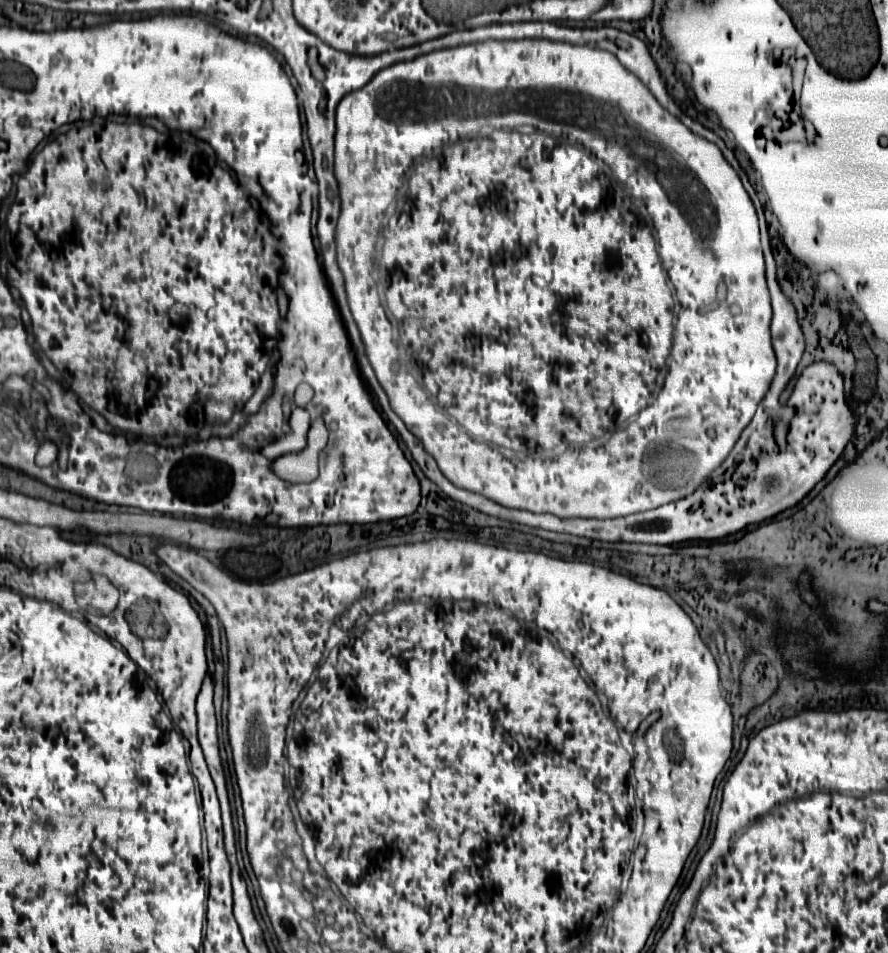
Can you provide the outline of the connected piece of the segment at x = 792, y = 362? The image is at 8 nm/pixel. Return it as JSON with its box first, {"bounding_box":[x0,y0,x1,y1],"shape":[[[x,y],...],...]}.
{"bounding_box":[767,292,805,396],"shape":[[[771,292],[771,304],[773,304],[773,314],[777,312],[785,312],[787,316],[773,316],[771,322],[771,330],[775,330],[775,338],[773,338],[773,348],[777,354],[777,374],[771,382],[771,390],[767,392],[767,396],[779,396],[785,388],[785,384],[789,382],[789,378],[795,374],[797,364],[801,360],[801,354],[805,350],[805,336],[803,336],[803,328],[799,324],[797,318],[797,310],[793,306],[793,302],[787,298],[787,306],[779,306],[779,302],[773,302],[773,292]]]}

